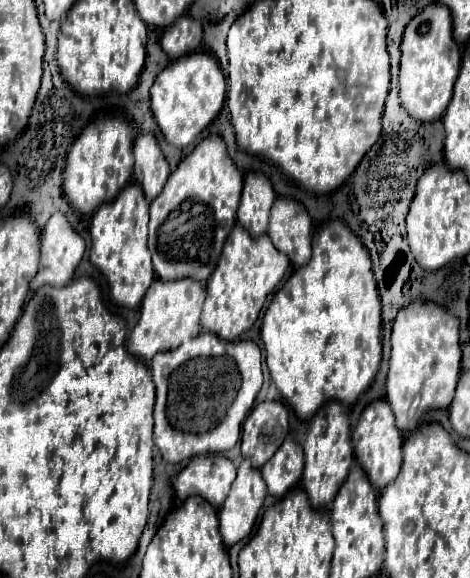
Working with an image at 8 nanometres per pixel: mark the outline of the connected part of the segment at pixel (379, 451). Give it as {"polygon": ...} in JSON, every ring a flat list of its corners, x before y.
{"polygon":[[385,399,371,401,363,409,361,419,359,419,357,427,353,429,351,437,353,437,355,457,357,457,359,465,367,471,373,487,377,487,377,489,387,487,401,471,401,447,403,447,403,433,399,433,395,427,395,419,393,419,393,411,391,411,389,403]]}

